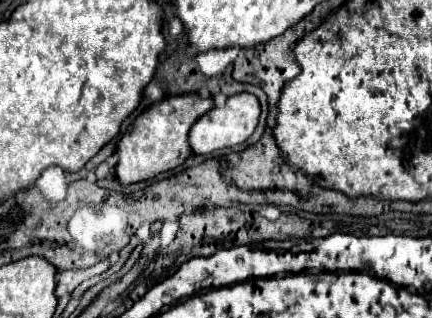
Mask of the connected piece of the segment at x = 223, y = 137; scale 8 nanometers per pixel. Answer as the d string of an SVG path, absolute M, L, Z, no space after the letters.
M243 92L243 94L229 96L223 108L213 108L213 110L205 112L193 124L193 128L189 132L191 150L195 154L209 154L209 152L221 150L221 148L231 148L235 144L243 144L253 134L257 120L259 120L259 114L261 114L261 106L259 106L259 100L253 94Z

